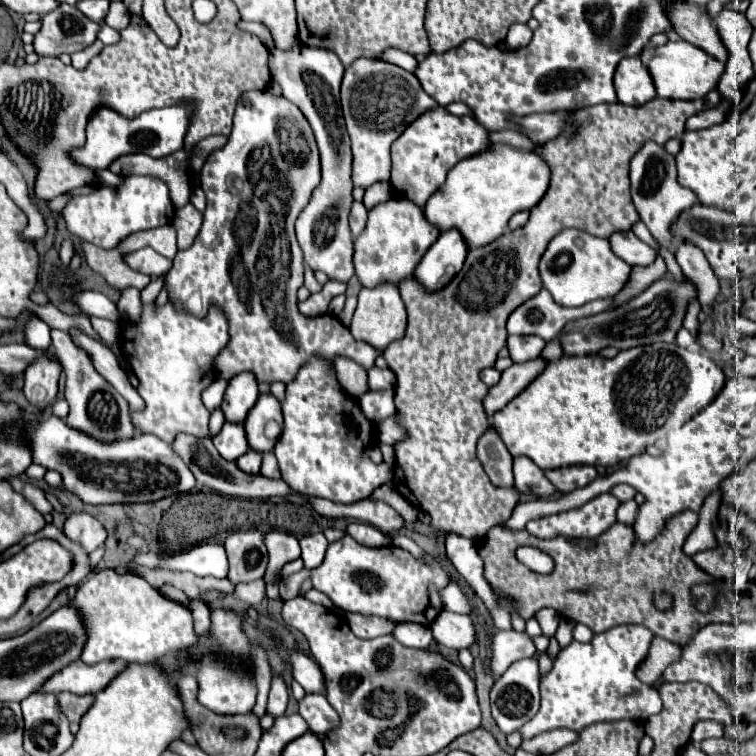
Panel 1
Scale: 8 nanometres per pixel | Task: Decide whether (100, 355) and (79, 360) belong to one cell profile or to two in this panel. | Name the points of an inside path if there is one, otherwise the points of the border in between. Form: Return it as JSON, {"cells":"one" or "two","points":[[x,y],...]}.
{"cells":"two","points":[[68,332],[74,344],[90,355],[90,360],[98,374],[103,376],[123,396],[123,399],[129,402],[132,414]]}

